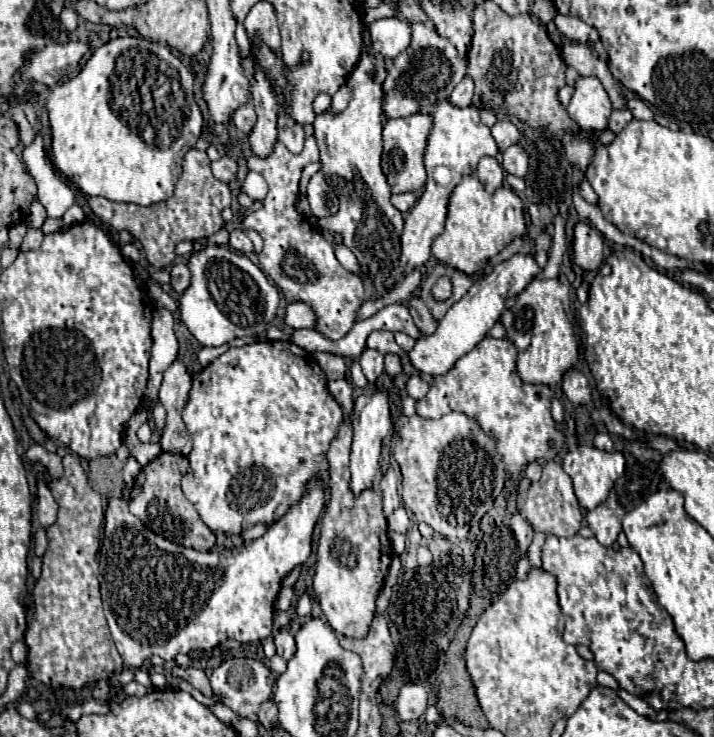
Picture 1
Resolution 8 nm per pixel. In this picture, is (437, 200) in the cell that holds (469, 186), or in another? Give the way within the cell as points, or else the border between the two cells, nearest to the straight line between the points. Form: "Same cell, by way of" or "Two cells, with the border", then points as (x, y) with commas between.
Two cells, with the border (432, 259), (432, 241), (444, 230), (451, 192), (460, 183), (464, 175), (475, 174)

